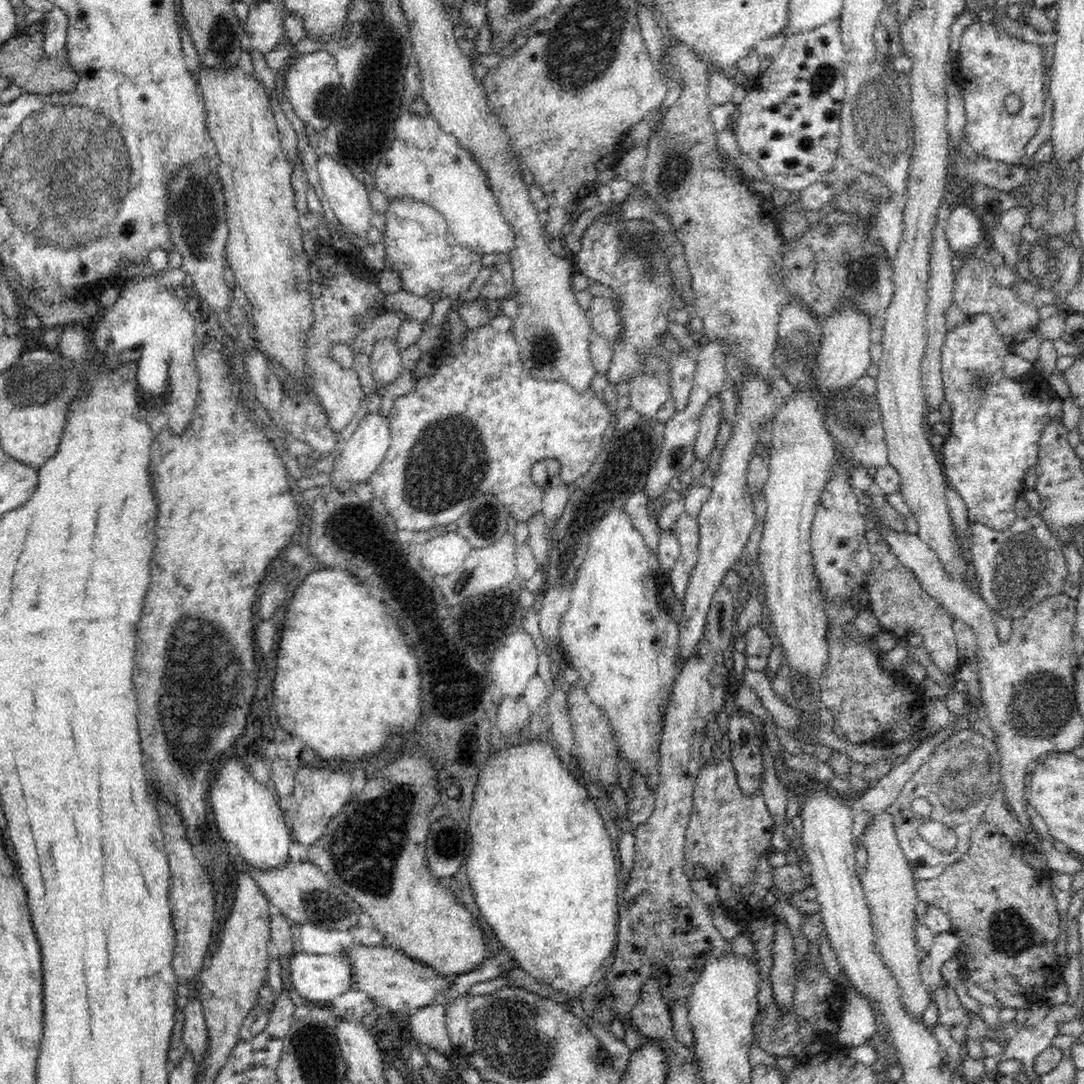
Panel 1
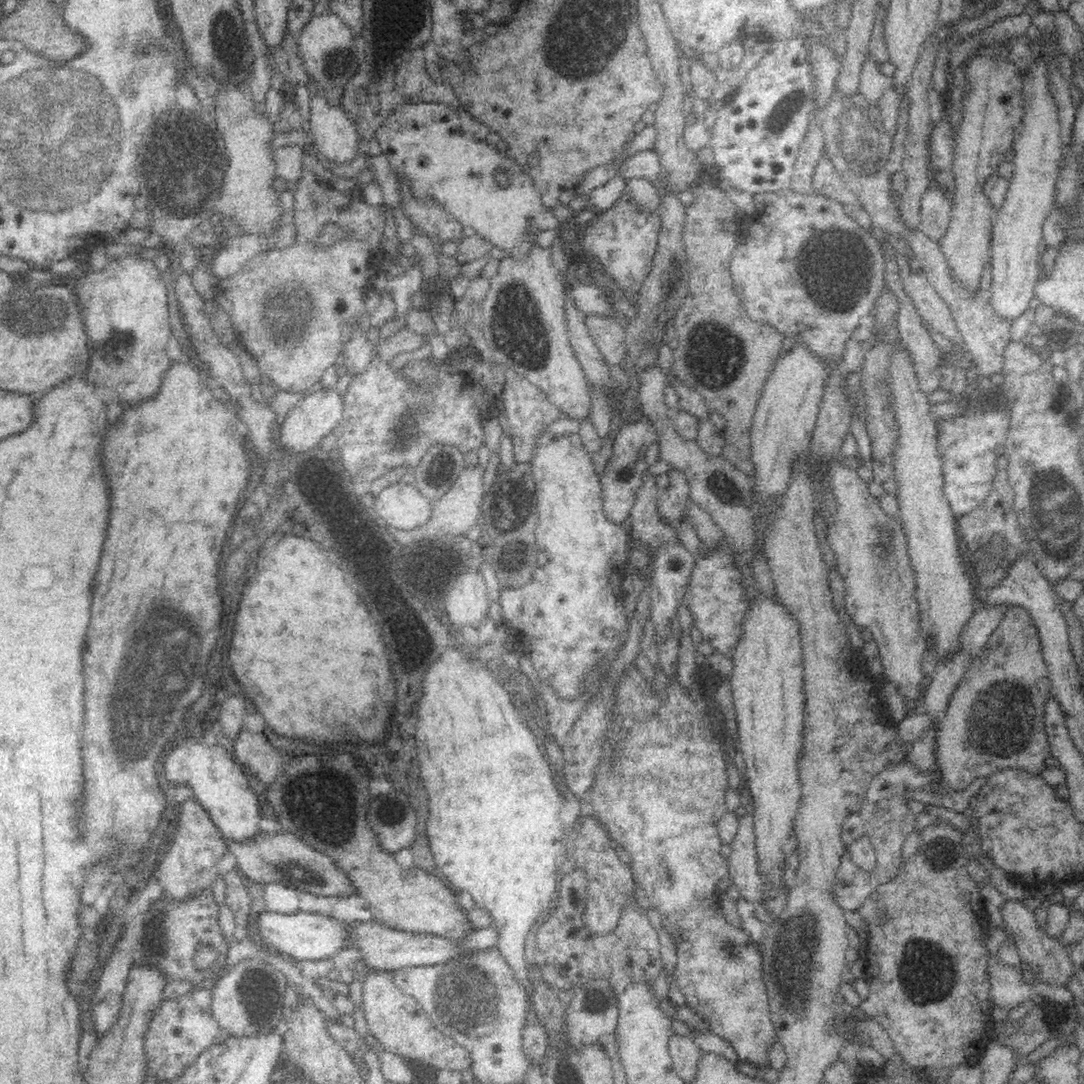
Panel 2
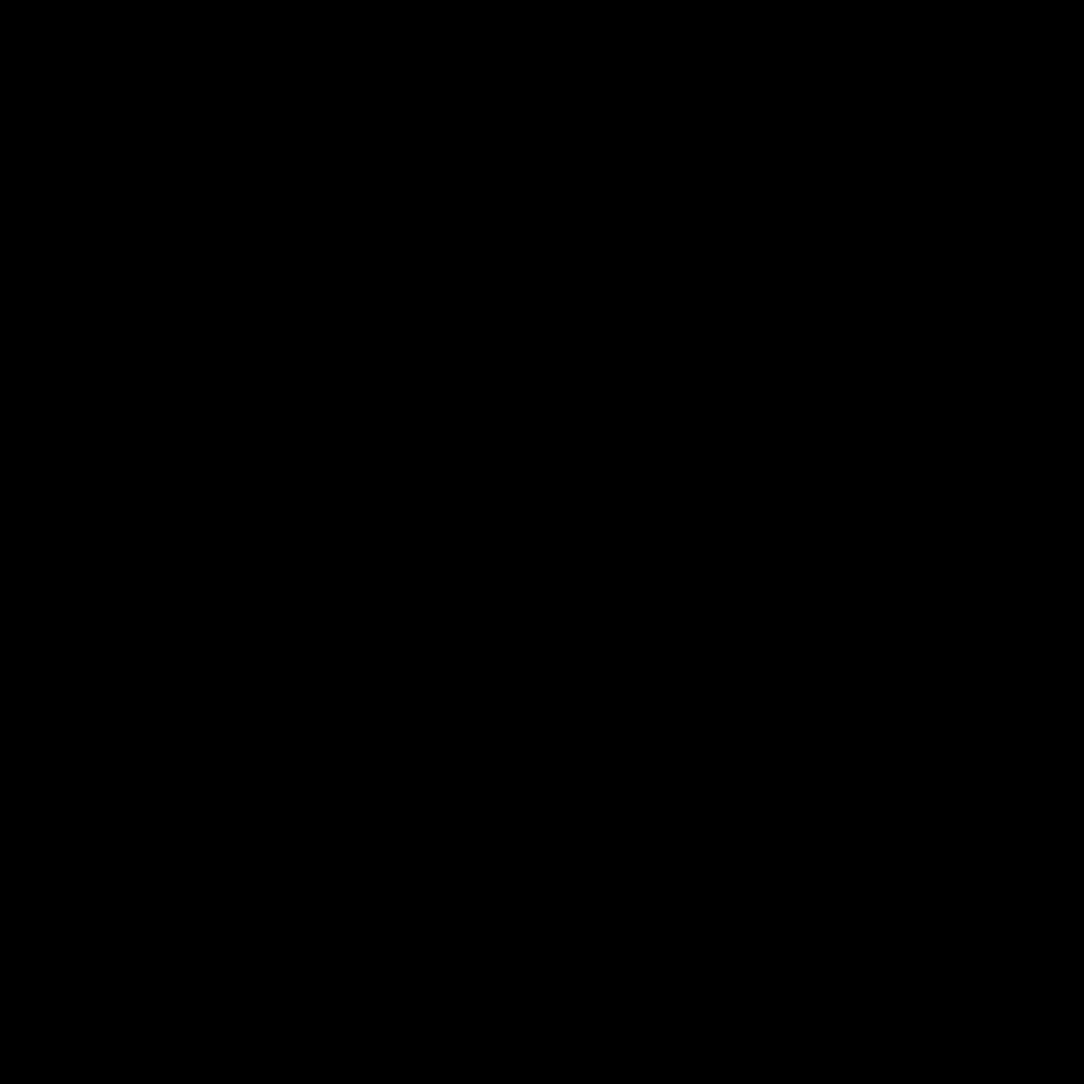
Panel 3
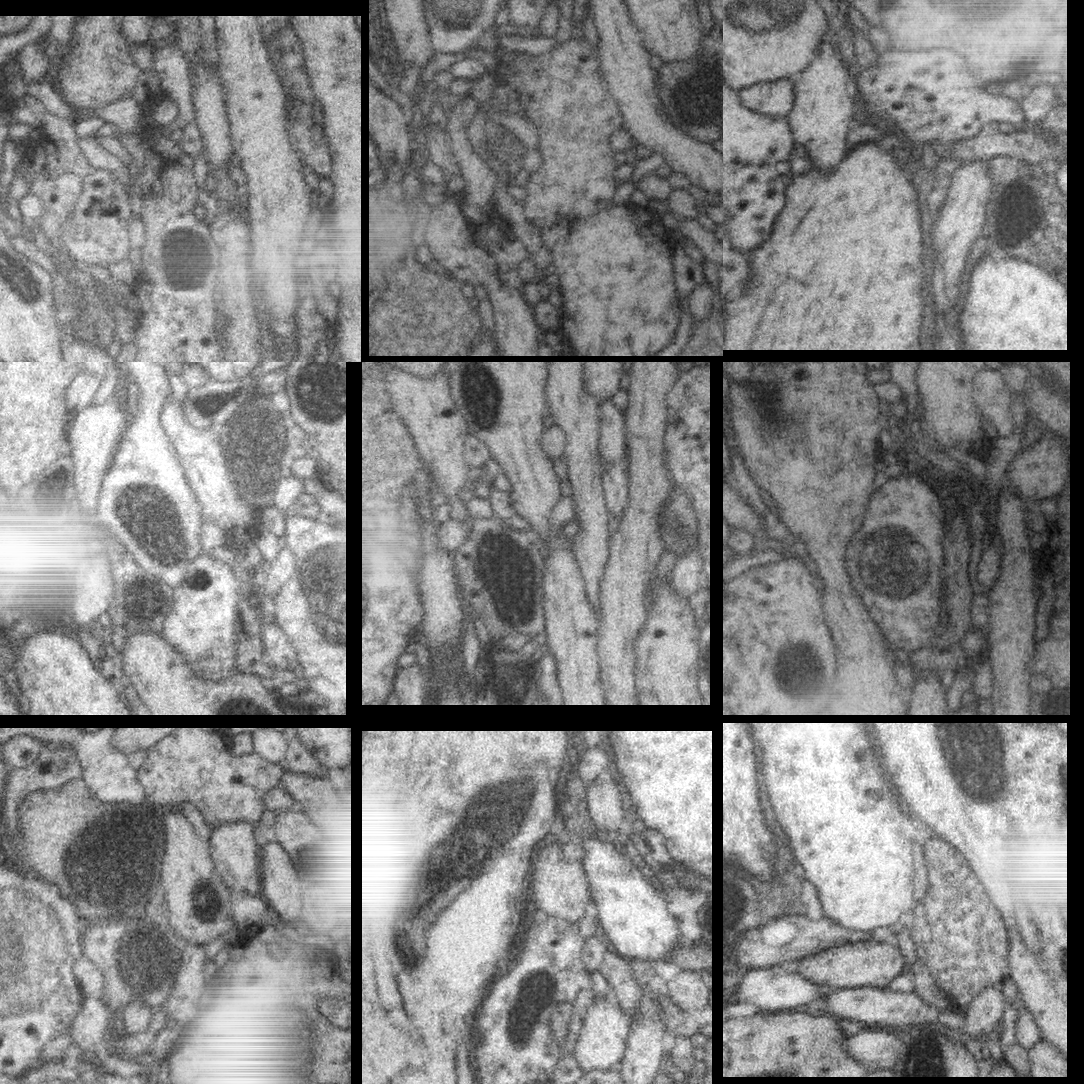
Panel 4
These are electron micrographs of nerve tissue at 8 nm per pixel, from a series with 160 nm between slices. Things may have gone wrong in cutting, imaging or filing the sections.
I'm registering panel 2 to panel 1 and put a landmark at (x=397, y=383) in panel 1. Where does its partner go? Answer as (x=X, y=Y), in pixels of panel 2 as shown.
(x=371, y=335)

